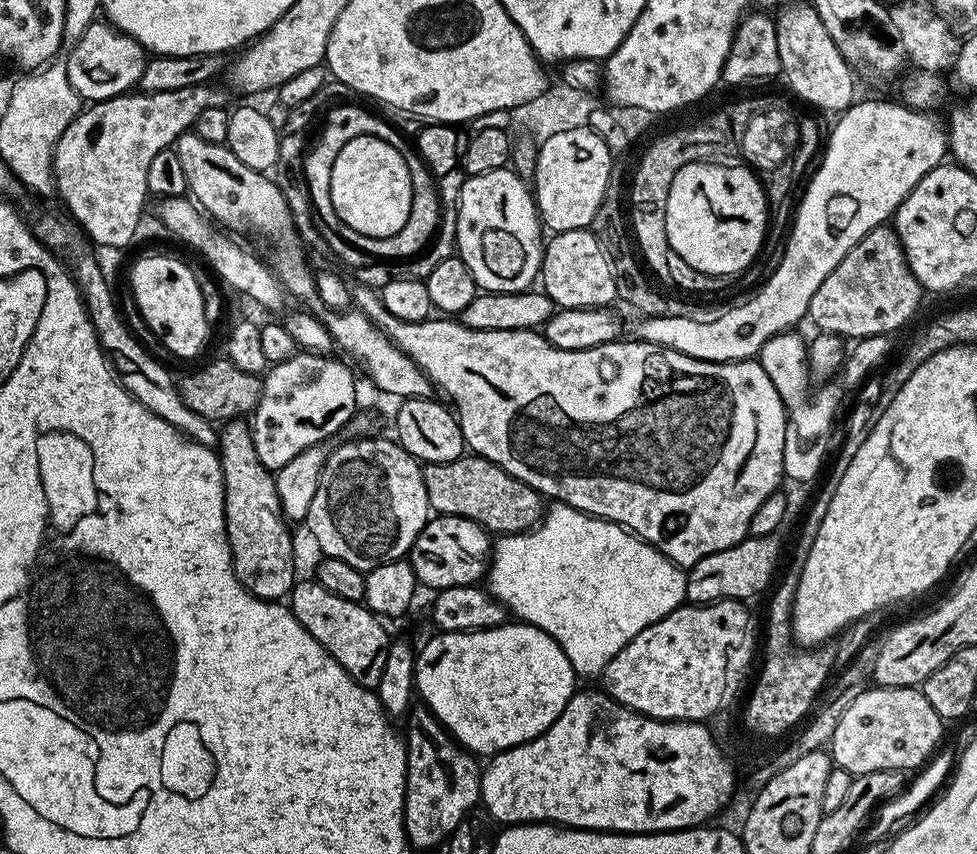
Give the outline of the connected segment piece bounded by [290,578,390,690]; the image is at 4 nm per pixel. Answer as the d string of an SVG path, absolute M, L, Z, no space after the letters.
M301 579L292 585L290 593L290 607L292 613L302 622L304 627L321 646L328 651L364 688L375 690L378 678L382 678L382 669L386 666L386 654L390 643L390 635L383 628L381 617L369 610L363 603L338 598L338 594L330 594L326 586L317 584L315 579Z

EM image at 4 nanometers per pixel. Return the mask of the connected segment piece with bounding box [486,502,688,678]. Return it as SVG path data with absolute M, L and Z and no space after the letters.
M556 502L545 511L543 520L536 527L531 528L528 532L515 532L512 536L500 536L495 541L490 557L490 567L486 573L486 588L492 593L492 597L504 605L517 621L533 624L536 628L546 630L546 634L550 634L550 638L557 640L562 646L566 658L570 658L572 669L576 671L577 677L584 678L584 676L599 677L603 673L604 667L610 662L610 658L614 658L614 654L618 654L618 650L622 650L622 646L626 646L635 636L642 634L642 630L646 630L646 626L666 618L666 614L681 607L688 595L688 577L685 569L680 565L662 555L654 545L647 544L640 537L632 535L627 528L620 524L602 520L599 516L588 516L584 512L579 512L577 508L571 508L569 504Z

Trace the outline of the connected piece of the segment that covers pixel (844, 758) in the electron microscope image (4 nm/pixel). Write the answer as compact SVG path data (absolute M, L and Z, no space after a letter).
M871 686L865 690L857 691L856 697L846 710L842 711L841 718L838 719L837 726L834 729L834 734L830 741L830 755L833 765L849 772L853 778L861 776L862 774L870 774L871 772L881 772L882 770L898 770L902 773L907 773L908 768L923 769L925 765L929 763L930 757L937 751L938 746L936 743L940 740L940 727L942 727L942 721L940 715L934 710L934 706L930 706L930 702L926 702L923 691L919 687L915 688L882 688L879 686Z

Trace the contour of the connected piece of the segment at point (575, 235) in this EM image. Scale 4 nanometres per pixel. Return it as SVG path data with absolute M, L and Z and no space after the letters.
M587 228L557 232L545 243L544 260L540 264L539 279L544 280L542 291L552 299L557 309L607 308L616 300L616 283L610 262L595 234Z

